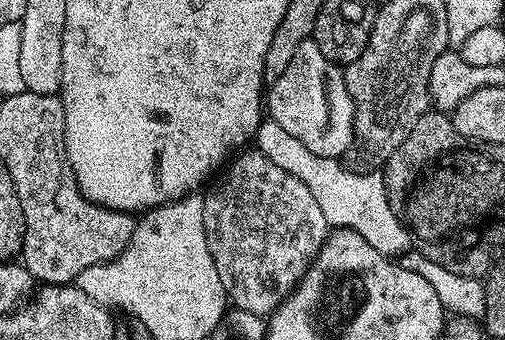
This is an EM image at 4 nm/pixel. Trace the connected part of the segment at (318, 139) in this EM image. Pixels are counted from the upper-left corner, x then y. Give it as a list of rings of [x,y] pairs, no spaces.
[[[313,40],[300,44],[296,56],[292,56],[292,64],[280,72],[275,82],[269,83],[264,106],[269,121],[280,124],[280,128],[296,136],[316,156],[341,159],[355,145],[354,105],[352,96],[348,96],[345,73],[338,63],[320,52]]]

